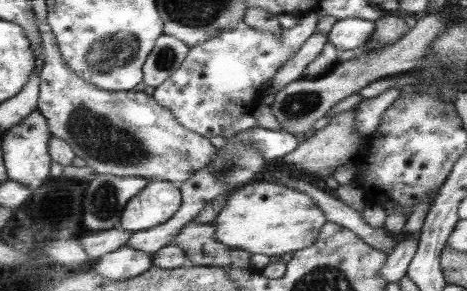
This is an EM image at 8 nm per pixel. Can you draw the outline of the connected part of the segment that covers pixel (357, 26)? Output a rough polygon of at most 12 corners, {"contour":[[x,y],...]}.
{"contour":[[357,18],[333,23],[326,41],[339,53],[361,47],[372,22]]}

